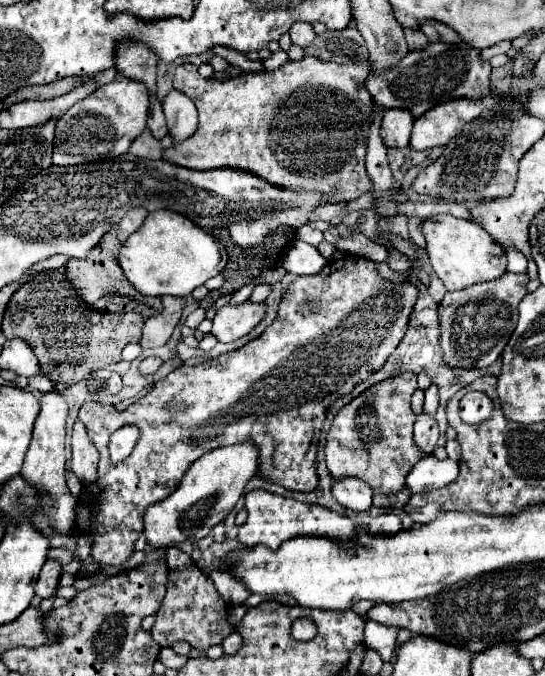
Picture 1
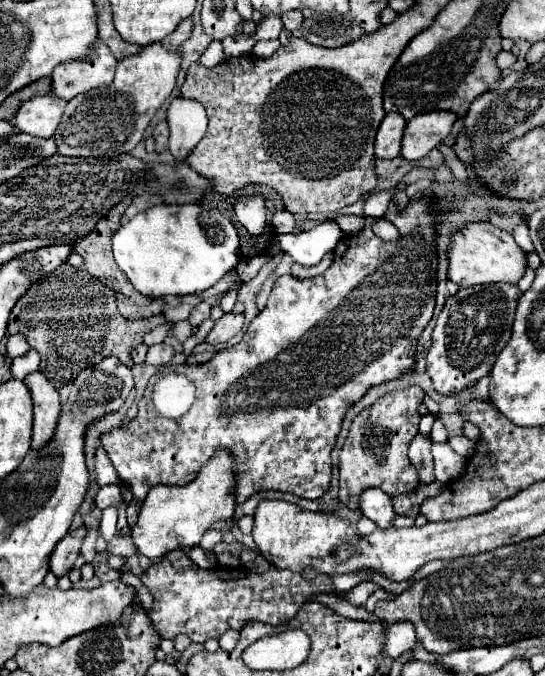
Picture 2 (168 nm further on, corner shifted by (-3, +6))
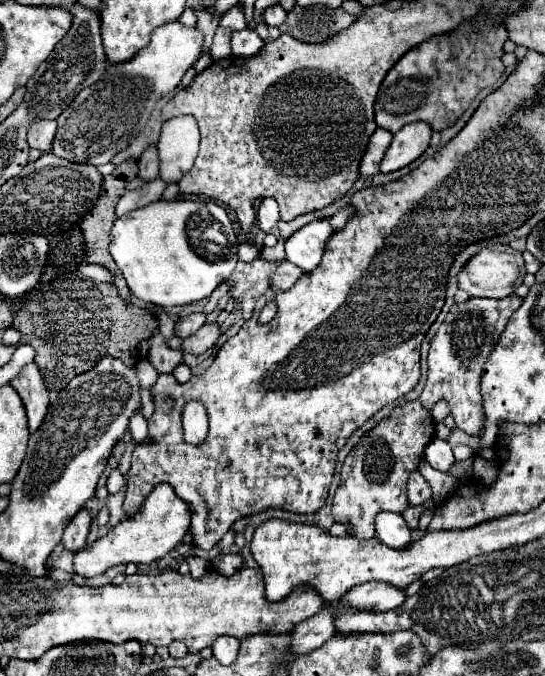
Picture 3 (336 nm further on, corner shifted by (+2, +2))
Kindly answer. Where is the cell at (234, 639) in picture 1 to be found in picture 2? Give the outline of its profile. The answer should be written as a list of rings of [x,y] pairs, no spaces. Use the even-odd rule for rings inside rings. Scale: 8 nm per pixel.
[[[228,629],[228,631],[218,639],[218,641],[220,641],[220,649],[224,649],[224,651],[232,651],[232,649],[236,647],[236,643],[238,643],[238,637],[240,637],[238,631]]]

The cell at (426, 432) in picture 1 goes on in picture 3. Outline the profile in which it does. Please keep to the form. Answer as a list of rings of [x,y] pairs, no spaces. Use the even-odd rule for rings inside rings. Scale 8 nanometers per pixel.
[[[419,471],[411,473],[411,477],[409,477],[407,497],[409,497],[409,505],[419,505],[431,497],[431,485],[427,483],[427,479]]]

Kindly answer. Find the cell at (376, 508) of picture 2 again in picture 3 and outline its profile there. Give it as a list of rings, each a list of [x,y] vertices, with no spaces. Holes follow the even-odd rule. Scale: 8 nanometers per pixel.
[[[383,511],[375,517],[375,537],[393,549],[403,549],[411,541],[411,531],[399,513]]]

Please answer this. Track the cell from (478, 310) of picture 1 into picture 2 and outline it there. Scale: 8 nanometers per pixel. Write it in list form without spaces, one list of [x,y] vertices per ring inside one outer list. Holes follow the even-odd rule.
[[[518,285],[466,287],[448,297],[432,333],[432,347],[426,357],[426,371],[440,395],[458,395],[490,373],[496,357],[512,335],[512,317],[522,291]]]

